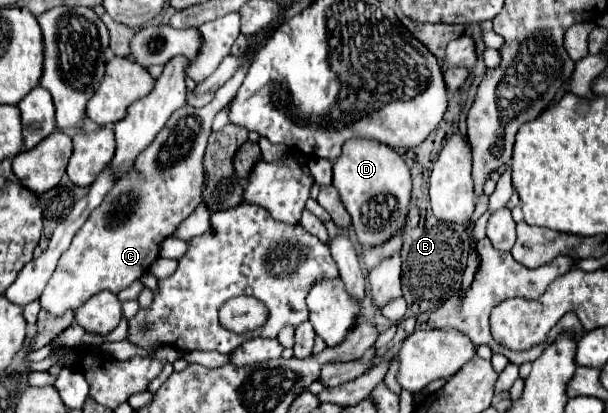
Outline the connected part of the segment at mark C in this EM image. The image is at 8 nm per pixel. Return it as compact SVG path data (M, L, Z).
M258 49L248 53L244 65L234 73L234 77L230 81L226 81L216 91L214 99L206 107L196 109L192 105L184 105L176 113L172 113L172 117L162 127L162 131L154 137L154 141L136 157L134 167L114 183L114 187L108 191L108 195L104 197L100 207L88 217L88 221L82 225L82 229L74 235L70 249L62 253L62 257L60 257L42 297L40 297L42 309L50 311L52 315L62 315L66 309L78 309L82 303L86 303L92 295L96 295L100 291L120 293L122 289L130 287L144 273L150 271L152 263L156 259L160 259L160 245L164 243L164 239L172 237L174 231L178 229L178 225L190 213L194 213L194 209L200 203L200 195L202 195L200 185L202 185L202 177L204 177L202 157L204 157L208 135L212 131L210 127L212 127L214 115L232 101L232 97L236 95L238 87L242 85L242 81L246 77L248 67L256 53L258 53Z

